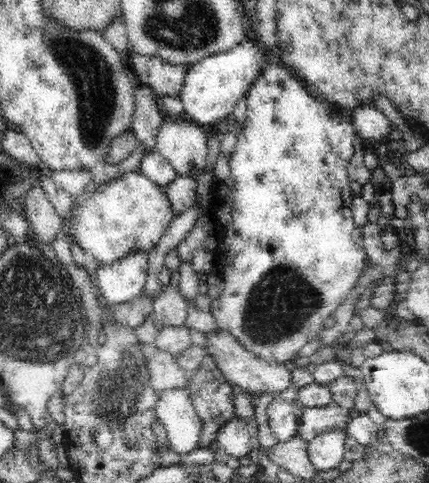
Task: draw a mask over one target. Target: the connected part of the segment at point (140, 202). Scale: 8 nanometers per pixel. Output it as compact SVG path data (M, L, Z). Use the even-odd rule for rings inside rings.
M129 171L122 177L110 181L104 189L94 191L89 198L78 202L77 208L71 215L71 225L66 224L70 227L70 238L74 243L86 253L91 253L103 265L110 266L128 254L146 252L149 255L152 250L155 250L155 245L165 236L175 217L164 187L153 183L139 171Z

